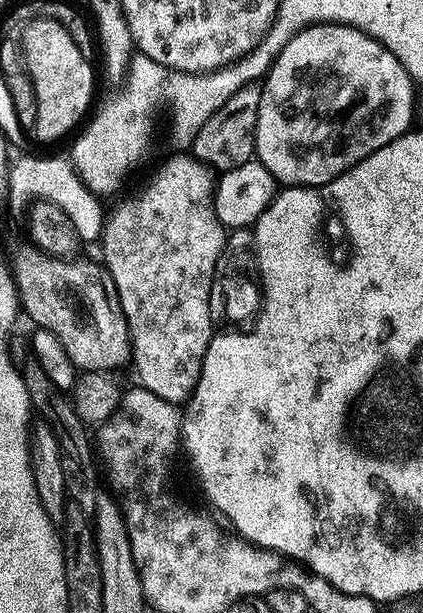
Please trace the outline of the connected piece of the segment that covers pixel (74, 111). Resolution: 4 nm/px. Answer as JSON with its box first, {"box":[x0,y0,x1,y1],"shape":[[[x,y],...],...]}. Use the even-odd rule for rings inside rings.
{"box":[21,17,95,141],"shape":[[[42,17],[22,26],[21,33],[23,61],[35,88],[35,137],[39,141],[59,141],[79,120],[82,122],[88,116],[87,108],[95,93],[92,62],[77,51],[73,35],[69,35],[61,23]]]}

